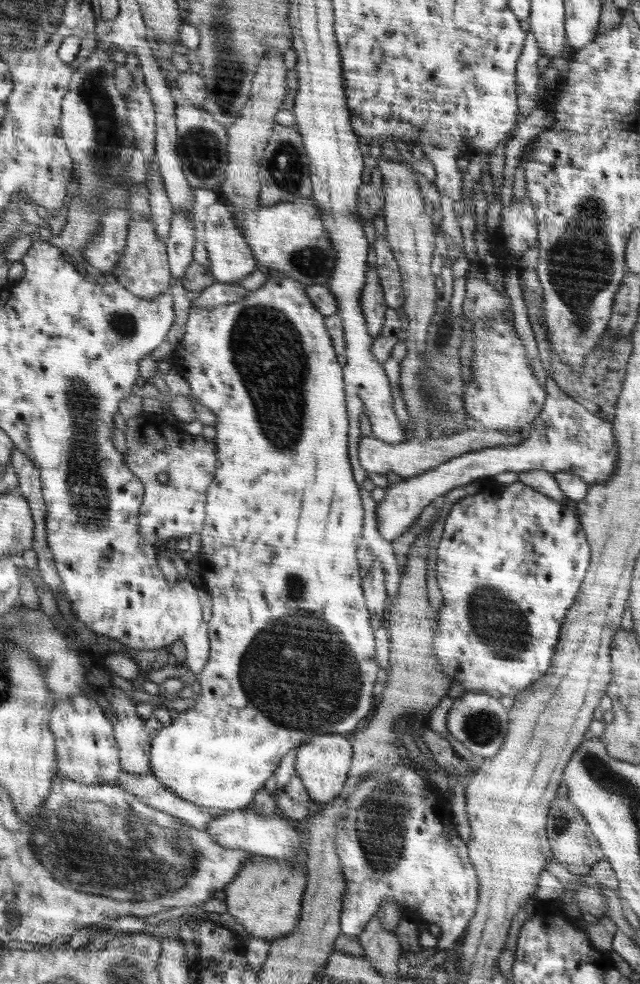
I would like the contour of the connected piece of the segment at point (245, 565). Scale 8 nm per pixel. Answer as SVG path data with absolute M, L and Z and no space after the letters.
M268 272L267 281L248 293L243 301L222 305L217 309L192 303L185 337L174 351L174 368L191 386L192 396L201 405L215 412L217 435L213 439L220 450L220 470L216 470L216 482L208 490L208 526L200 532L200 584L212 597L212 616L208 621L211 636L211 660L196 677L201 693L195 695L195 706L180 714L171 725L155 733L151 757L154 774L168 788L182 798L208 808L213 814L224 815L250 805L255 794L275 774L282 758L300 745L322 734L354 732L360 718L372 710L372 690L376 682L378 662L374 660L374 634L370 628L370 613L364 598L362 578L358 572L356 553L362 536L364 508L358 494L358 486L348 462L348 412L344 400L342 366L336 362L336 351L326 317L307 296L307 291L295 278L284 273Z

